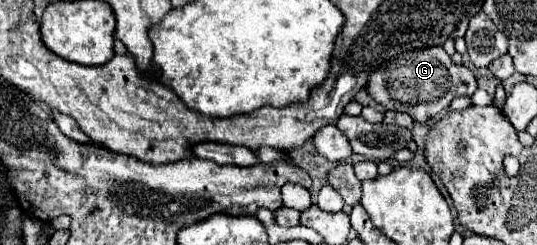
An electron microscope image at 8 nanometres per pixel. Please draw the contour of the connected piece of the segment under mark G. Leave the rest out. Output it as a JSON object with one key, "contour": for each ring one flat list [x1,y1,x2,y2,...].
{"contour":[[442,46,420,48,400,54,384,68,376,70,370,76,368,92,388,110,406,112,414,118,414,122,426,122,446,110,454,98,472,96,478,88,476,76,466,66,456,66]]}

